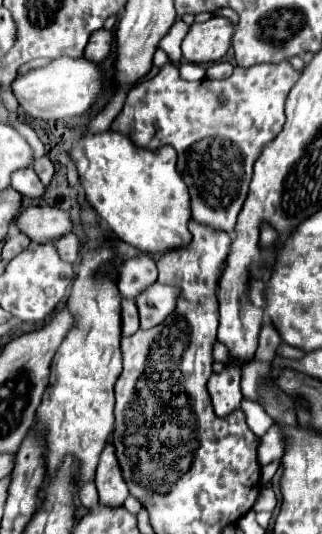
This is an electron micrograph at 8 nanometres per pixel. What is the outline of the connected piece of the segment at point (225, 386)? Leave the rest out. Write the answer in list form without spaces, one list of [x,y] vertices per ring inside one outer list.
[[[224,368],[218,374],[212,374],[208,380],[208,394],[214,404],[214,412],[218,416],[226,416],[232,410],[240,408],[242,390],[240,390],[240,376],[238,368]]]

